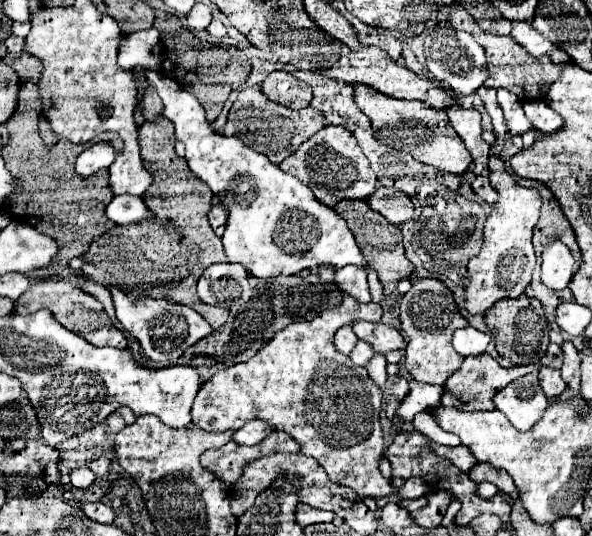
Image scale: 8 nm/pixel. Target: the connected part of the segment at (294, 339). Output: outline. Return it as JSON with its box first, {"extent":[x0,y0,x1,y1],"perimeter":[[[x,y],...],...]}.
{"extent":[192,294,392,498],"perimeter":[[[344,294],[344,302],[340,306],[324,310],[314,320],[288,324],[248,362],[220,370],[208,382],[202,384],[192,404],[192,422],[208,432],[224,432],[224,430],[238,430],[248,420],[254,418],[266,420],[268,426],[272,426],[274,430],[290,434],[300,444],[302,454],[308,454],[316,462],[320,462],[320,466],[324,466],[328,478],[334,484],[352,488],[356,494],[360,494],[360,498],[388,496],[392,492],[392,484],[378,470],[378,464],[384,456],[384,440],[378,420],[382,390],[374,386],[374,382],[370,382],[370,376],[362,366],[356,366],[350,358],[346,358],[334,348],[334,334],[344,324],[352,324],[356,320],[378,322],[380,318],[382,318],[380,304],[360,304],[352,296]]]}

